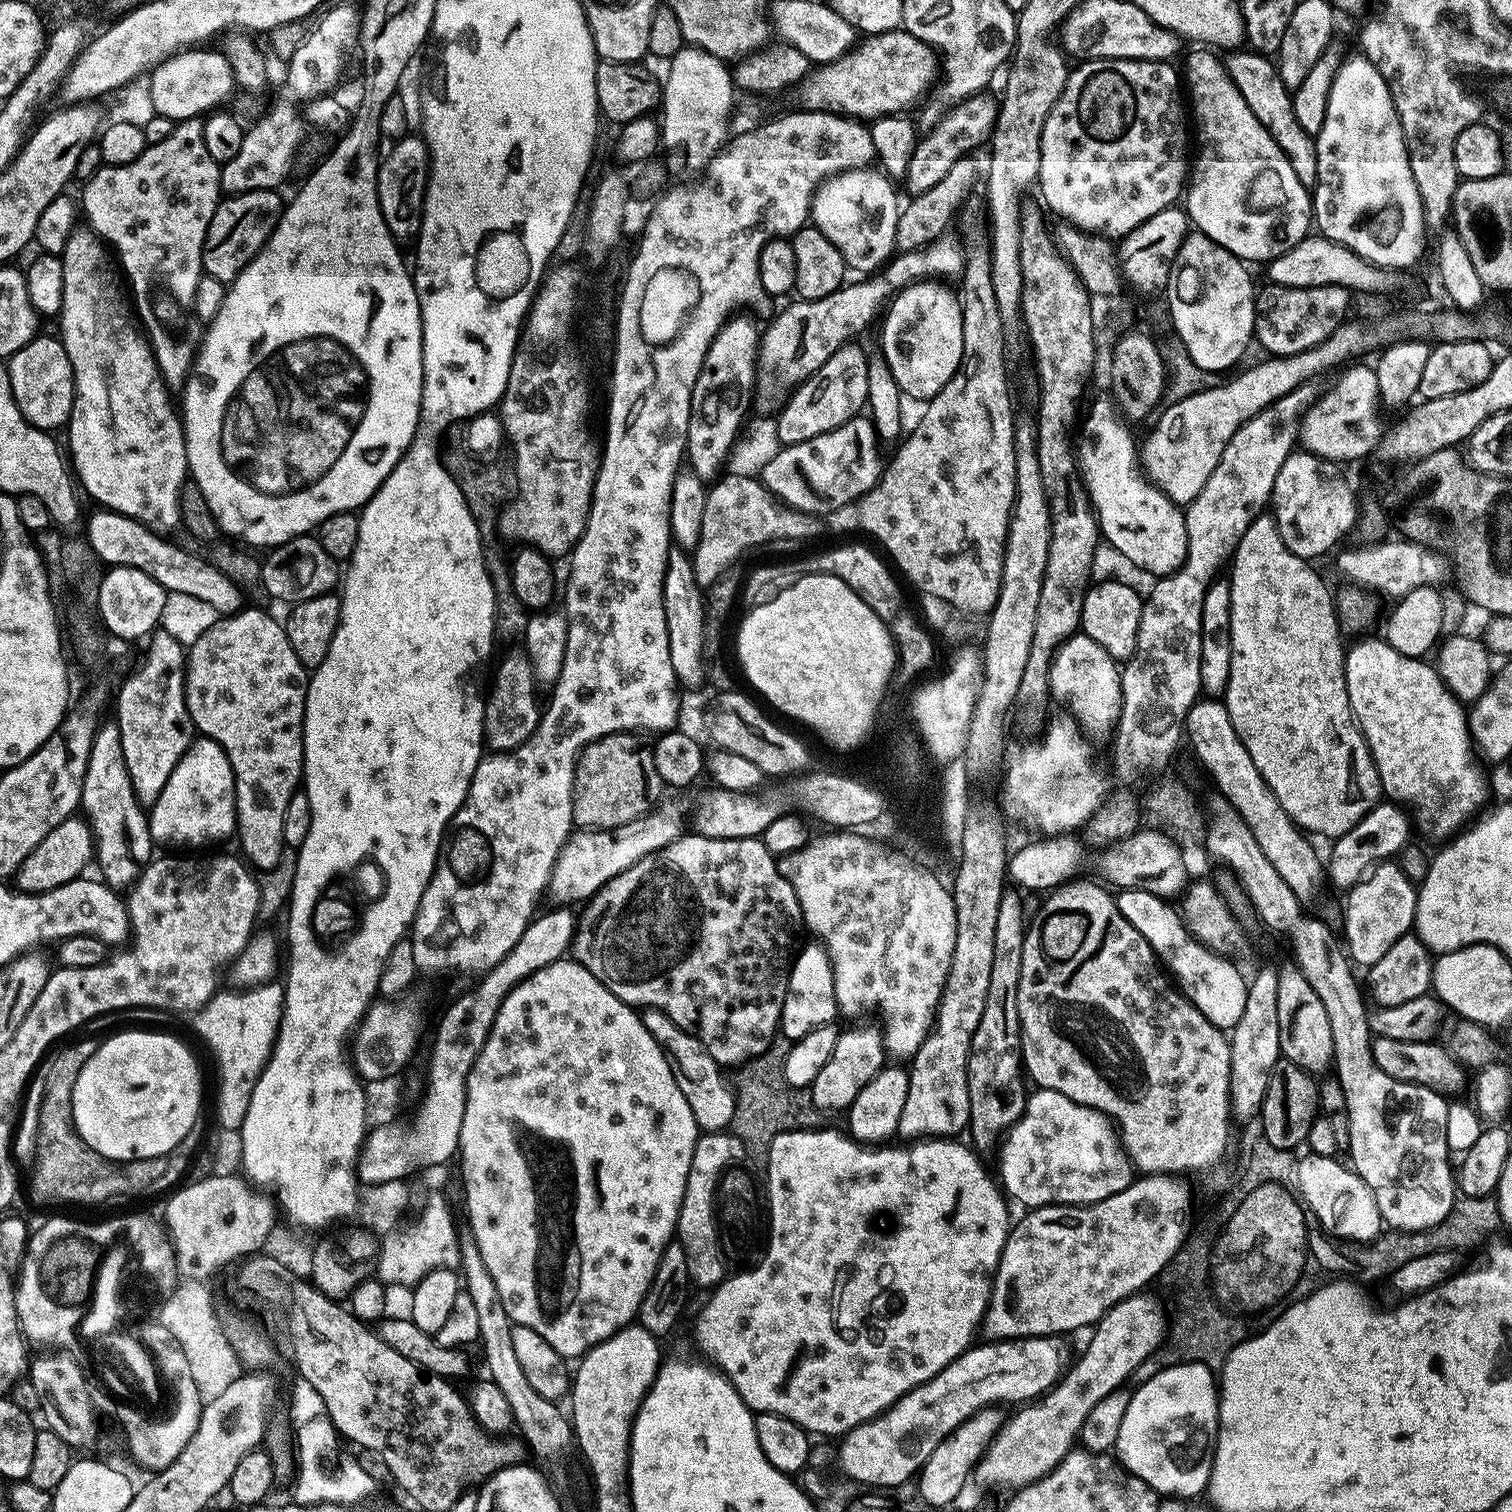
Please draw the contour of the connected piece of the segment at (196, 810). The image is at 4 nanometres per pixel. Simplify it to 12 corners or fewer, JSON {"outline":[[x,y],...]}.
{"outline":[[193,739],[148,829],[155,845],[202,846],[237,831],[224,747]]}

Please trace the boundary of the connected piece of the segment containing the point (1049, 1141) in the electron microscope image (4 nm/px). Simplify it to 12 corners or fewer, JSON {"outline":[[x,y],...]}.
{"outline":[[1041,1088],[999,1148],[1028,1210],[1134,1179],[1113,1121]]}

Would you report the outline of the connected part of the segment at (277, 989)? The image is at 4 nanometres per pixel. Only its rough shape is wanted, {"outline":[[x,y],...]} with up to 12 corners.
{"outline":[[271,980],[216,993],[193,1017],[239,1131],[284,1013]]}

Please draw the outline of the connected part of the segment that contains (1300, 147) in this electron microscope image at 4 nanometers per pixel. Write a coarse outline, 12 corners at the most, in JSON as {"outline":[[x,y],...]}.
{"outline":[[1251,50],[1226,67],[1254,118],[1316,180],[1316,141],[1298,122],[1277,65]]}

